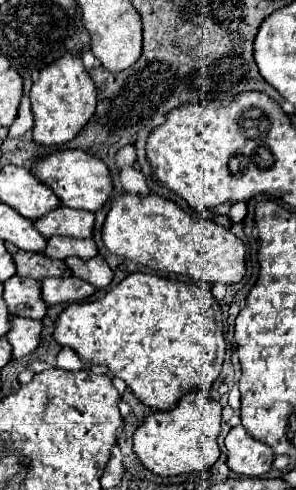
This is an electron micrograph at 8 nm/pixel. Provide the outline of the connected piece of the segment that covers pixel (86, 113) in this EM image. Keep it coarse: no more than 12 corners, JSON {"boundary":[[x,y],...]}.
{"boundary":[[81,59],[45,67],[29,99],[33,141],[69,143],[89,123],[95,85]]}

